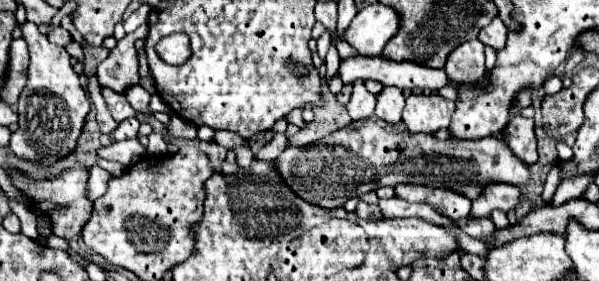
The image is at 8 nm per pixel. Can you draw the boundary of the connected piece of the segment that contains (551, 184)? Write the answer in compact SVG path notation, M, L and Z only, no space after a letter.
M552 167L548 177L546 177L546 183L544 183L544 191L542 191L542 201L548 203L558 187L558 181L560 181L560 169L558 167Z

